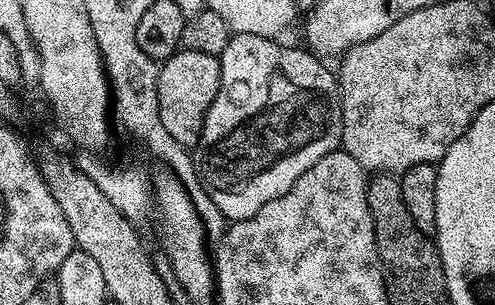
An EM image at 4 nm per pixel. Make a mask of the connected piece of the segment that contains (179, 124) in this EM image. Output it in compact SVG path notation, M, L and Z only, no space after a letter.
M181 48L160 65L157 74L159 122L163 122L163 130L167 130L167 134L180 148L196 149L207 110L211 102L215 102L220 85L221 62L211 54L199 54L199 50Z

